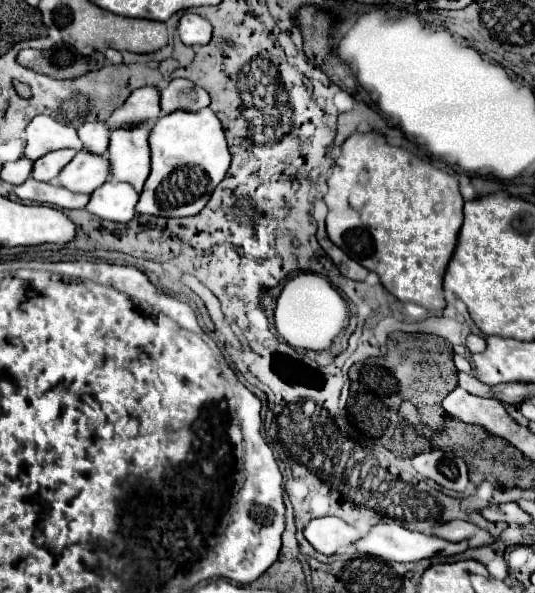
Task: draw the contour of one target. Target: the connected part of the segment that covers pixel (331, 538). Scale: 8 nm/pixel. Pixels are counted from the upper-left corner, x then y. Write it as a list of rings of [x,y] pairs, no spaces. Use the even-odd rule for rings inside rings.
[[[323,516],[311,520],[303,534],[317,552],[327,556],[335,554],[343,546],[351,546],[353,540],[361,538],[361,534],[353,526],[345,524],[337,516]]]

